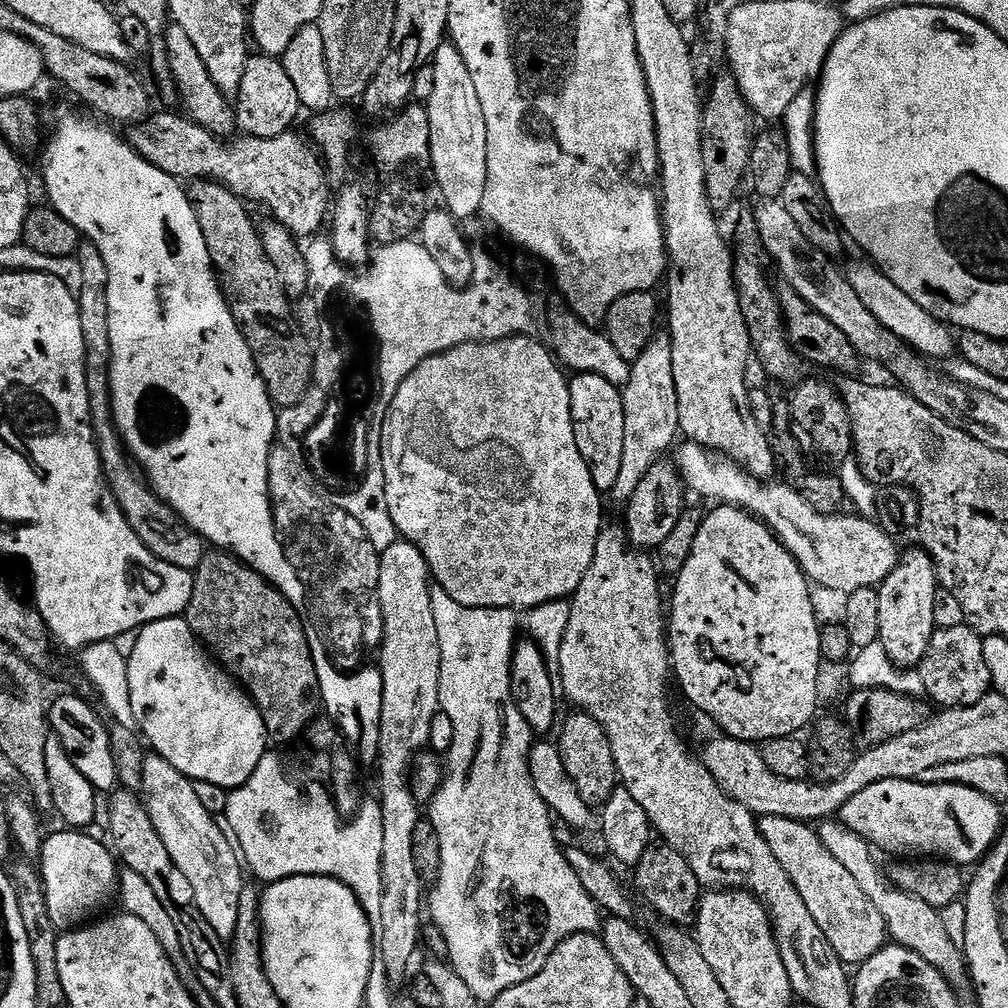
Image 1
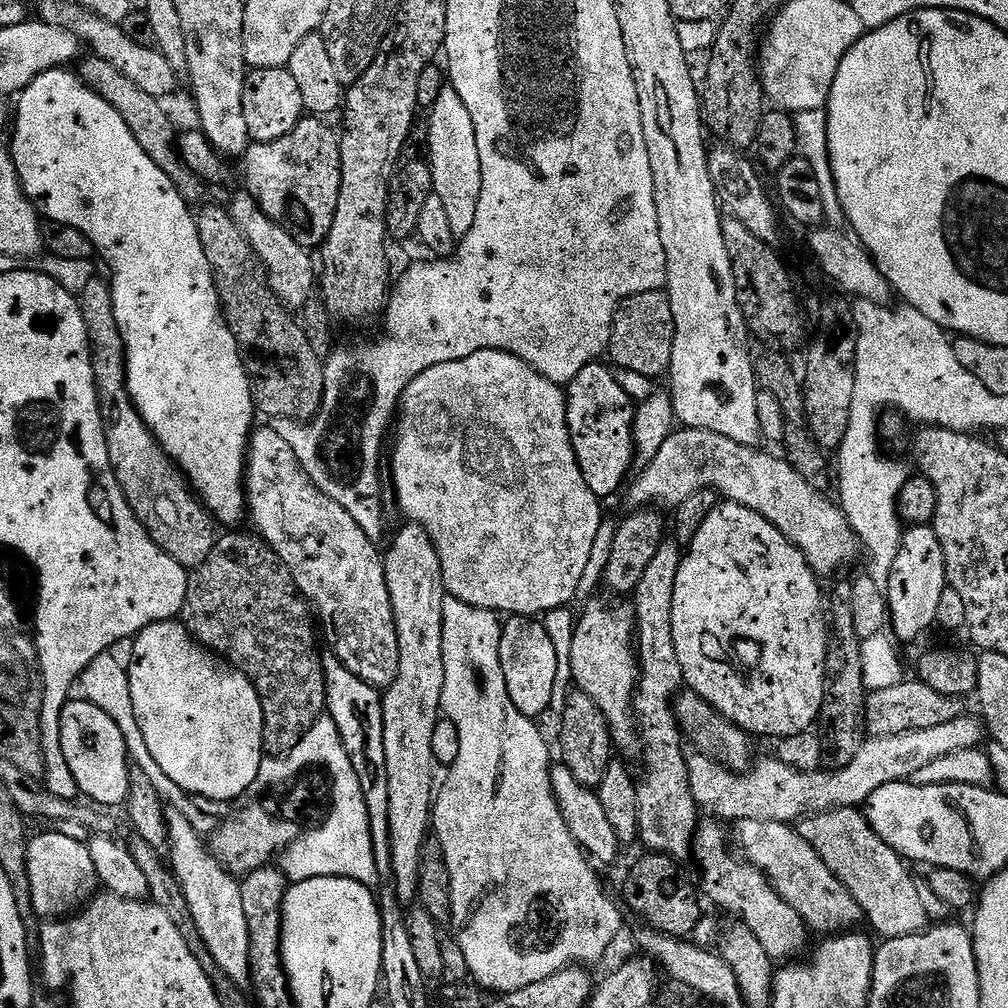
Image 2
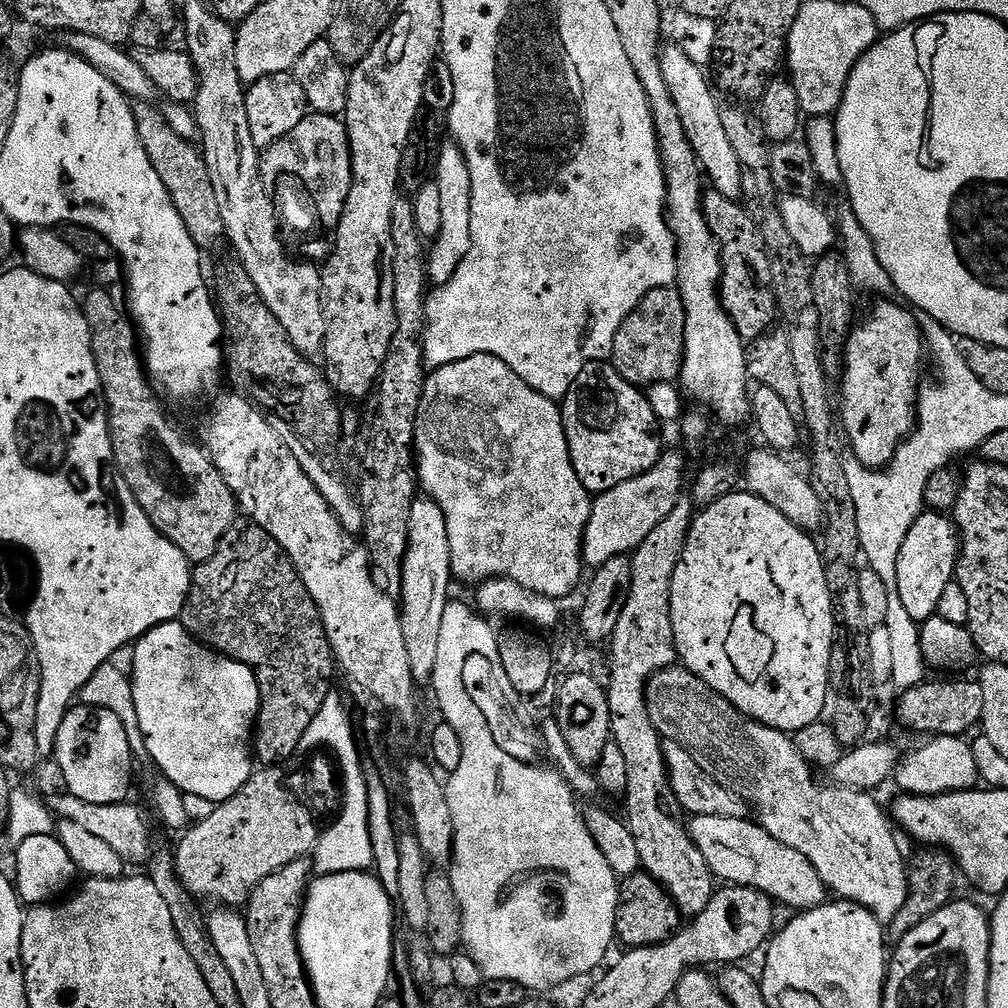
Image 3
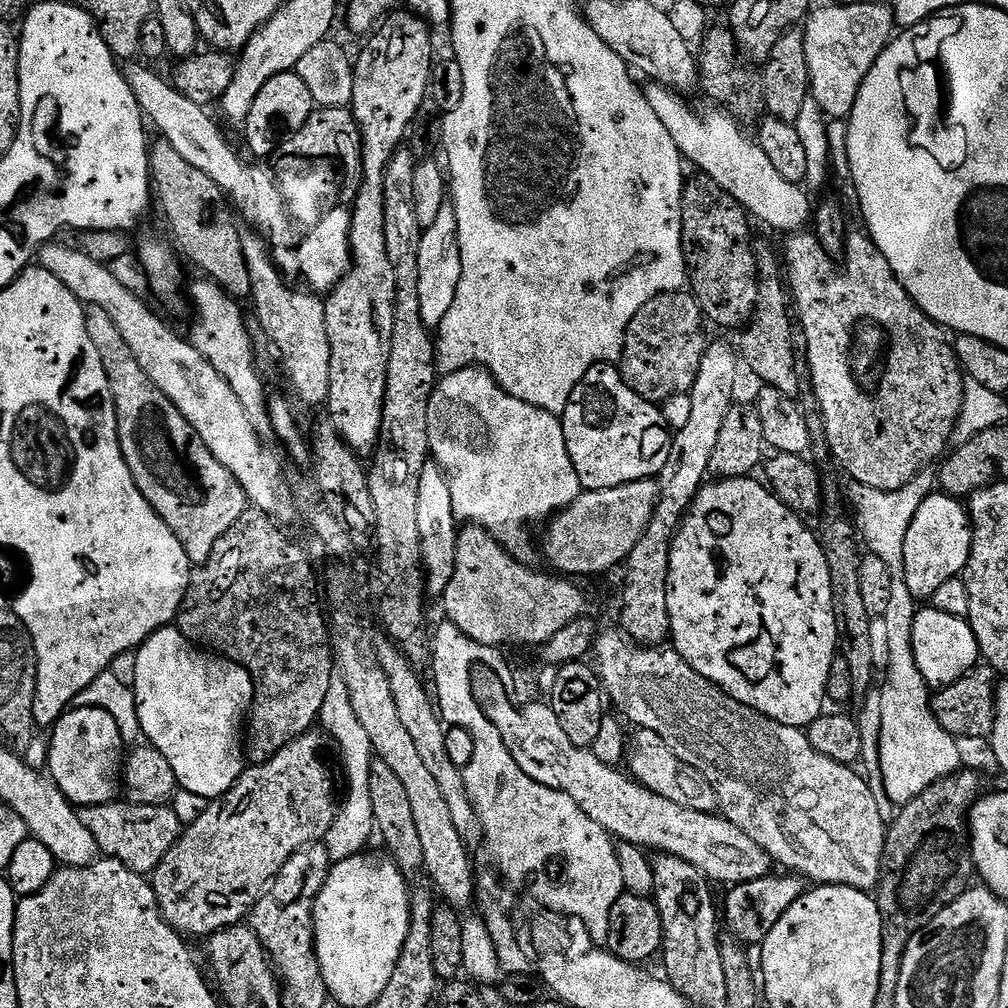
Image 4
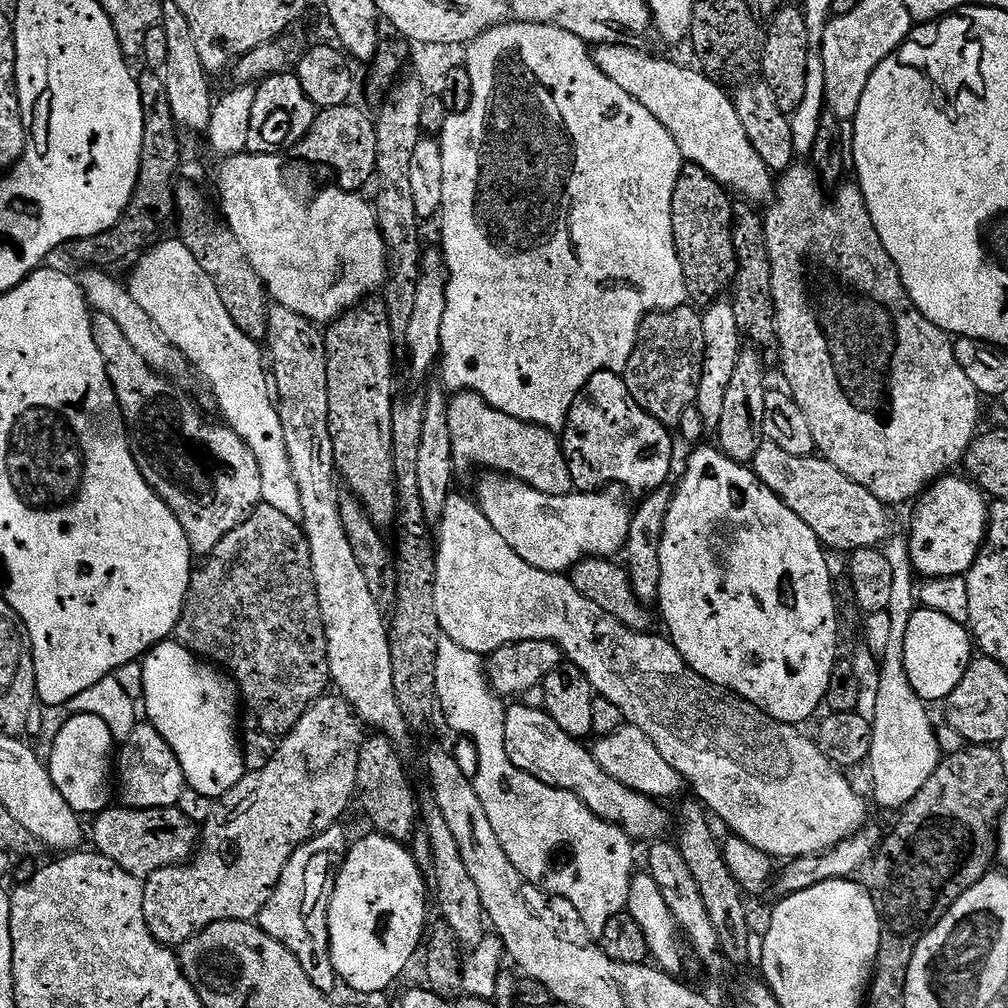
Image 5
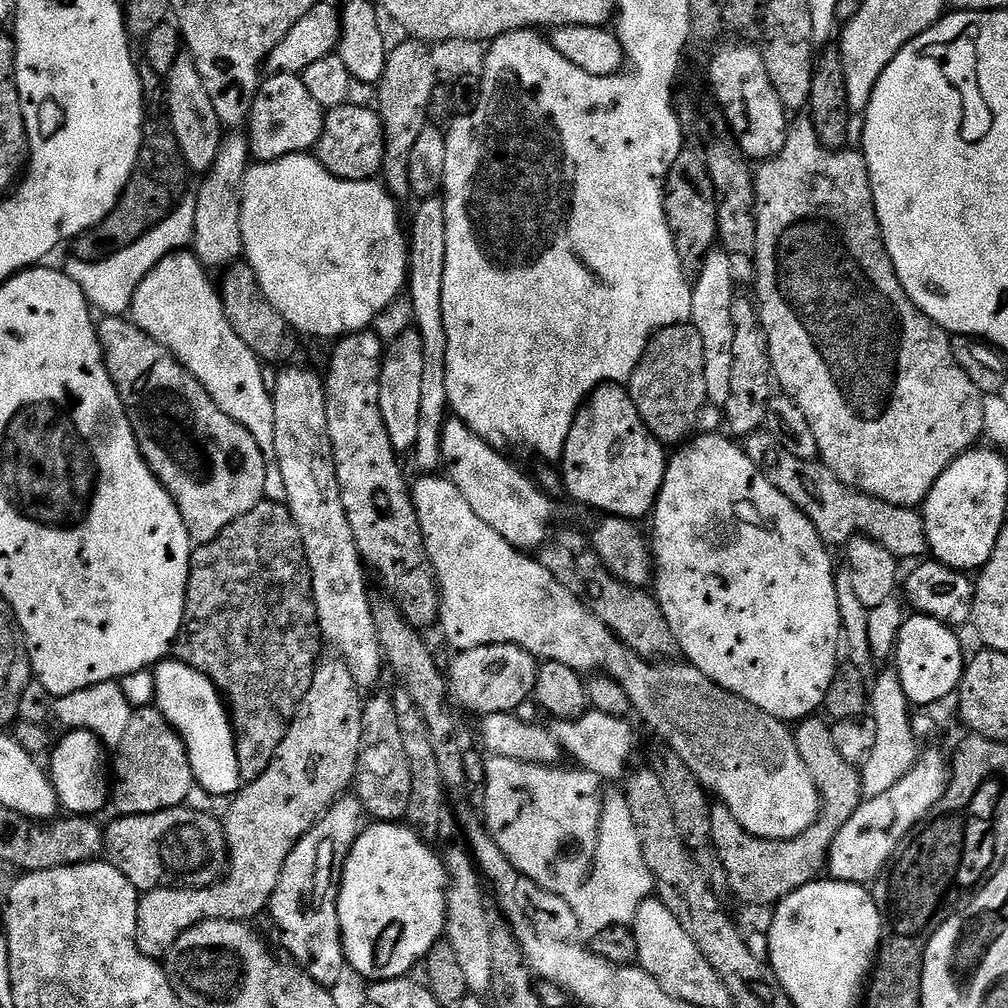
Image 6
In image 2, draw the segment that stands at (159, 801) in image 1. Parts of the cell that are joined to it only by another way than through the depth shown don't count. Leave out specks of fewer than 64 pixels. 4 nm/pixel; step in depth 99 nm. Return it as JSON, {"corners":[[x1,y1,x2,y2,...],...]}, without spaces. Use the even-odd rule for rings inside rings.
{"corners":[[175,810,167,813,168,842,172,860,170,869,180,883,190,914,202,942,206,946,211,963,220,967,219,973,244,990,251,985,250,974,250,930,246,926,246,914,242,911,240,880,216,863,211,847,205,837,190,826,187,818]]}

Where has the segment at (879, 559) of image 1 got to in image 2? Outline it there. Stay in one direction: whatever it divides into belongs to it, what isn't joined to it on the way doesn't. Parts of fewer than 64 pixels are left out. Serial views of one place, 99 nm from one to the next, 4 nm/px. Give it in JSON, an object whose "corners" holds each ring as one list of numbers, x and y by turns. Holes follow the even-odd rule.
{"corners":[[686,428,673,430,670,438,662,442,662,450,654,454,654,462,643,465,640,477,636,481,631,481,627,489,628,500,633,505,633,509,640,510,645,506,659,506,661,509,675,510,679,504,686,502,694,490,712,488,725,501,741,504,766,518,789,540,795,548,806,558,806,562,812,567,812,571,817,577,832,576,835,572,843,570,847,564,852,564,856,560,858,553,858,541,850,522,844,517,844,512,840,509,839,503,832,504,825,496,819,492,794,466,790,466,788,461,779,455,771,456,768,452,760,452,756,448,747,448,730,438,722,438,722,434,714,434,705,428]]}

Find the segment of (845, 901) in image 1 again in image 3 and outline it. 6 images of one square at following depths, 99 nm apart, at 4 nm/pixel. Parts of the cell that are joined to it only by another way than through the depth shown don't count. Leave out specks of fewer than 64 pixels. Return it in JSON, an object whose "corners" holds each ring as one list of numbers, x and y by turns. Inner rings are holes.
{"corners":[[693,816,688,824,688,833,694,838,698,850,702,850,702,858,706,858,717,881,741,888,757,888,773,901,780,903,781,900,786,907,796,908,792,910,807,910,825,903,826,889,814,866,810,866,798,850,778,842,778,838,774,838,760,823,748,818]]}

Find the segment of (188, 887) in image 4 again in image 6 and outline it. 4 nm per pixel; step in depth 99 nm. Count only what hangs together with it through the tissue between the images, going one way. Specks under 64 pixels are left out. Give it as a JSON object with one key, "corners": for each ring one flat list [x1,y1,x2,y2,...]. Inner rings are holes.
{"corners":[[339,658,321,659,316,665,316,673,310,682,310,690,306,694,306,698,302,698,300,709,296,712,296,717,292,719,291,726,286,730,286,738,282,738,282,746,278,746,278,750,274,754,274,758,270,762,270,766,257,778,257,780,249,780,241,787,235,796,231,797,228,813,222,816,224,825,224,833,228,839,228,871,223,880,219,884,211,884,208,888,181,888,173,886,171,888,156,888,153,892,145,892,141,895,140,905,138,906,138,926,136,927,136,945,138,950,142,950,144,956,149,956,154,961,163,961,164,955,170,950,170,946,174,946,174,942,178,942,178,938,182,934,186,934,188,928,198,926,203,920,238,920,241,922,251,921,251,916,256,916,260,911,267,909,272,903,272,895,278,886,278,878,282,878,282,870,286,866,286,858,290,858,290,854,294,850,294,846,308,831,310,831,322,817,328,813,332,805,345,795,353,787,356,778,356,767,358,766,360,743,362,742,362,718,365,701,360,698,362,689,354,682,354,674,350,674,350,670]]}

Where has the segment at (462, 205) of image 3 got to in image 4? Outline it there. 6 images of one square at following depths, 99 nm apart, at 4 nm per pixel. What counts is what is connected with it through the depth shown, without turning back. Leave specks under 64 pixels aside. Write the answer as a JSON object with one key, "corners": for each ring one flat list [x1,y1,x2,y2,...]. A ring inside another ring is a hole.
{"corners":[[451,203,444,204,434,221,434,226,423,229,418,246,418,299,422,310,422,322,430,330,439,329,450,306,454,306,454,294,462,282,462,254,456,229,456,211]]}

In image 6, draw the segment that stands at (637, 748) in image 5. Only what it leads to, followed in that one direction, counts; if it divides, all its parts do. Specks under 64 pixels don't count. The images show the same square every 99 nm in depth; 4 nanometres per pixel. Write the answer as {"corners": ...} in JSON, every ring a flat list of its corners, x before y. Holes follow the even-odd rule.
{"corners":[[589,710,577,720,556,720,550,731,561,749,567,755,569,752,576,759,573,761,585,772,594,774,605,782,620,782,625,779,630,768,628,763,636,752,636,736,628,722,627,719,618,716]]}

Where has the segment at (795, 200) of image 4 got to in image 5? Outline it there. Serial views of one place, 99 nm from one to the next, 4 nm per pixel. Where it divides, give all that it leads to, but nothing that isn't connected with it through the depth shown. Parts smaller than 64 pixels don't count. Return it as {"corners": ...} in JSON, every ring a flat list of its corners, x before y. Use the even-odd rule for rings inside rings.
{"corners":[[631,43,622,44,597,44,594,48,594,59,597,66,610,78,610,82,618,82,630,98,642,102,666,130,670,130,670,138,678,142,678,150,684,155,685,161,690,164,702,166,706,174,710,174,717,180,720,187,753,205,760,206,771,201,774,195,774,173,758,158,758,150,750,146,750,138,746,138,746,126,742,126,742,121,738,118,736,101,731,95,723,92,721,85,715,80,705,76,699,67,683,68,680,64,675,64,672,60,655,60,652,56,647,56,644,52,639,52,636,48,631,48]]}

